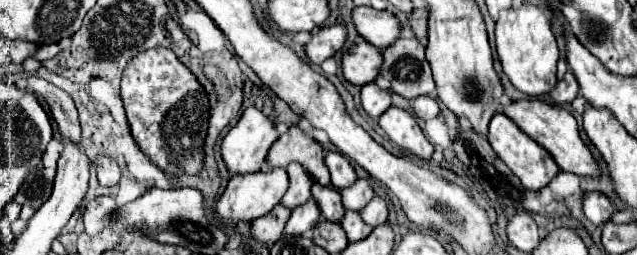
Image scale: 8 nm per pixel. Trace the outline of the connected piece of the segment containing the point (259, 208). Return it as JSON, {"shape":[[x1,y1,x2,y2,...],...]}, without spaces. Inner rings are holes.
{"shape":[[273,169,273,171,257,171,257,173,249,173,249,175,233,175,223,191,223,195,217,199,215,205,215,213,217,217,231,225,237,221,255,221,263,215,267,215,285,195,289,187,289,179,287,179,287,171,285,169]]}

